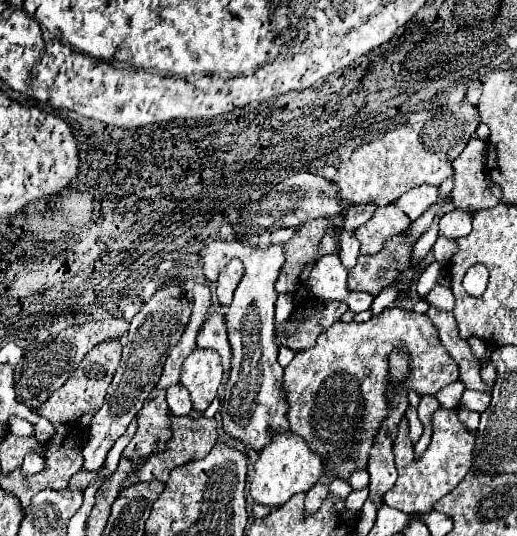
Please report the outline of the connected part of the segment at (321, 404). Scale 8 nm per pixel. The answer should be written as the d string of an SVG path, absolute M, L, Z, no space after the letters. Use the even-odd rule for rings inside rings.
M389 307L367 323L337 321L317 337L311 349L299 351L285 367L283 389L289 399L291 431L301 435L311 449L323 455L327 469L323 481L307 491L307 513L315 513L321 507L333 475L349 479L351 471L367 467L367 453L375 439L375 429L379 429L379 421L383 421L383 413L387 413L383 393L387 391L387 355L393 347L409 351L411 365L405 381L409 391L415 389L419 395L435 395L459 377L459 367L445 353L431 319L399 307ZM327 453L341 453L341 457Z

